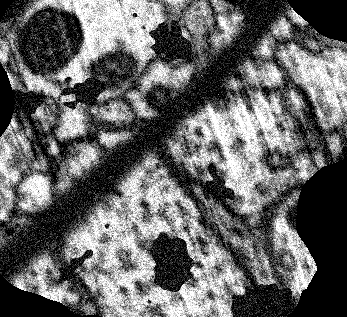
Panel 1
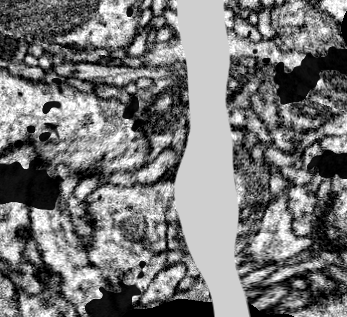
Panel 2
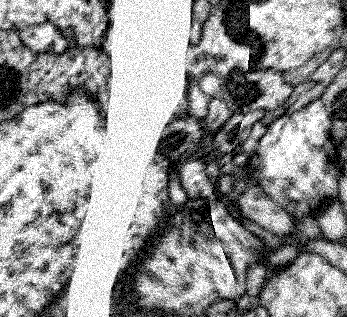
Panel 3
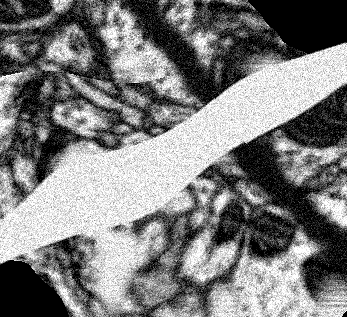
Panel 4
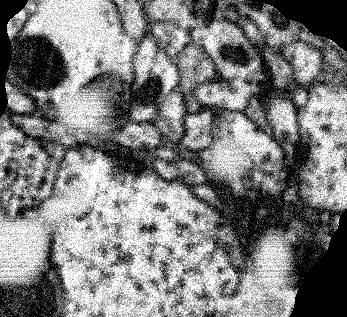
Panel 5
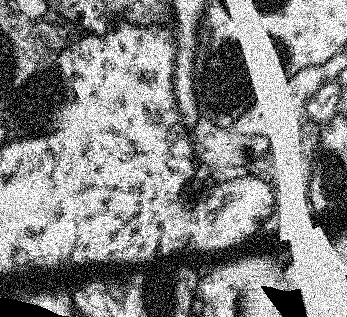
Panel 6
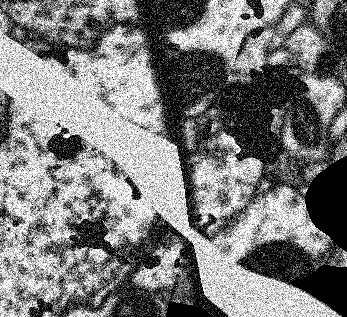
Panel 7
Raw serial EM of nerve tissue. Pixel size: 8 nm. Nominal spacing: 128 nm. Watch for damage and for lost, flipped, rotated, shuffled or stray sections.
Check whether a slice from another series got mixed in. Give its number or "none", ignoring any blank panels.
2

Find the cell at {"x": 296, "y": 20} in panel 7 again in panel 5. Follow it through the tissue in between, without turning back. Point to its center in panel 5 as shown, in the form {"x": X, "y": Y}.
{"x": 156, "y": 75}

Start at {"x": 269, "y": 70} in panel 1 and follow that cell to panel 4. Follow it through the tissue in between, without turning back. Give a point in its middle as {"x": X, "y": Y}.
{"x": 88, "y": 121}

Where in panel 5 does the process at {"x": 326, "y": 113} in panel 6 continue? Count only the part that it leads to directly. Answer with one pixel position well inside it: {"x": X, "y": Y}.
{"x": 172, "y": 38}

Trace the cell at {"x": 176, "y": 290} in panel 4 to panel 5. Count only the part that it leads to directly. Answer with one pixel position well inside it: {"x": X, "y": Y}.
{"x": 197, "y": 67}

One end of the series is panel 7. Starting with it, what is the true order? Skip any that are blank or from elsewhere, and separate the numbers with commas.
7, 6, 5, 4, 3, 1

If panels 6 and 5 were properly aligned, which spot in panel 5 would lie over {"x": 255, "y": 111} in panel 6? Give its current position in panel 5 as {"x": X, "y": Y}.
{"x": 150, "y": 82}

